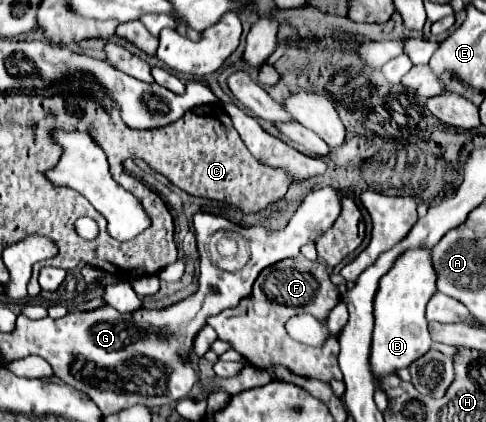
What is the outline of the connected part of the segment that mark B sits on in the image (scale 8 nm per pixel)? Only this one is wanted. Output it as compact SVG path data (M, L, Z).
M416 248L416 250L406 250L390 268L388 274L380 278L378 292L374 296L374 336L372 336L372 348L370 348L370 364L372 364L372 374L374 374L374 384L376 388L382 390L380 378L386 378L388 374L396 374L400 368L408 368L416 358L424 356L432 348L432 340L426 328L426 302L430 296L436 292L436 272L430 262L430 250L426 248Z

